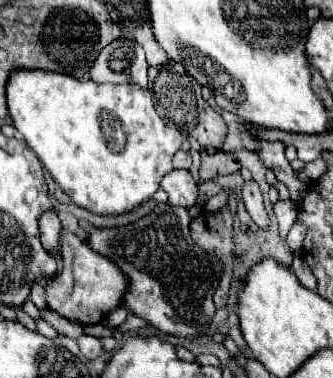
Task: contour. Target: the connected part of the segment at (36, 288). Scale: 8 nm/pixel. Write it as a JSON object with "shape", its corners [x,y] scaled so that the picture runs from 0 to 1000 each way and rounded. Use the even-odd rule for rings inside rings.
{"shape":[[[102,749],[102,754],[96,754],[90,796],[96,796],[114,817],[132,817],[132,812],[138,812],[138,796],[132,796],[132,765],[126,765],[120,749]]]}

